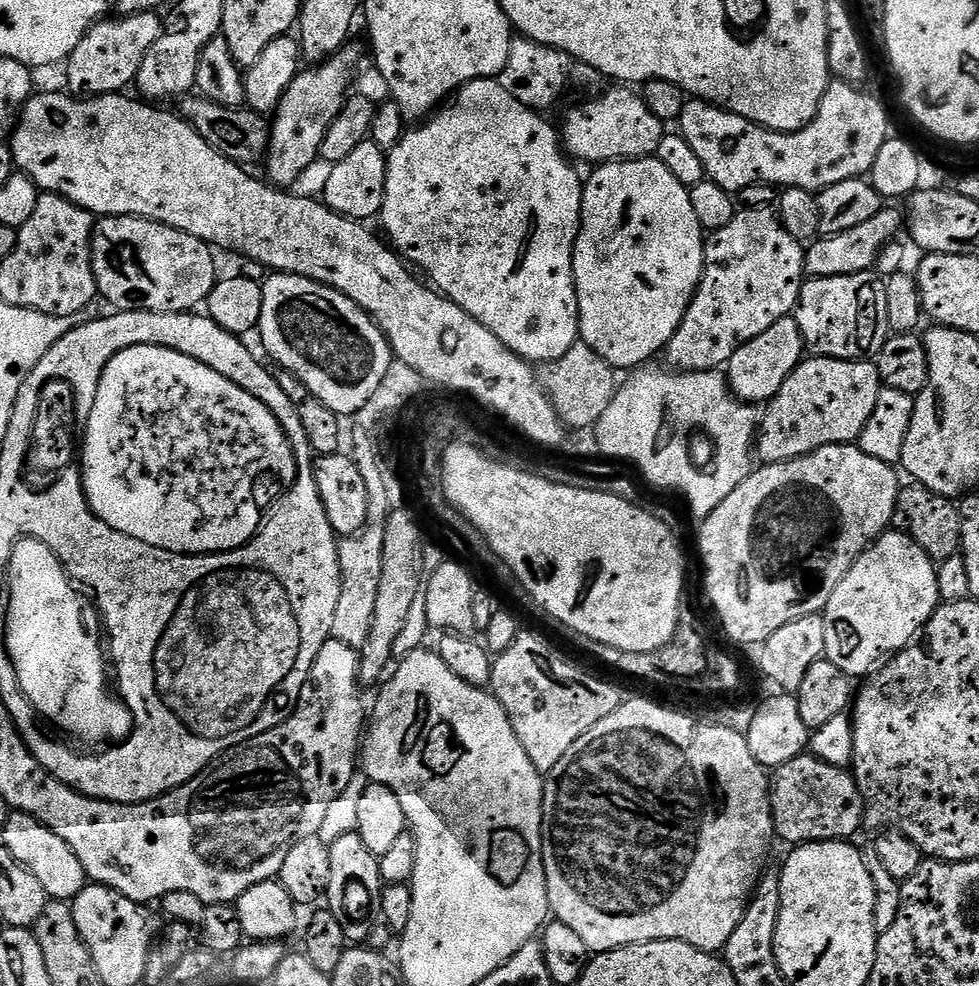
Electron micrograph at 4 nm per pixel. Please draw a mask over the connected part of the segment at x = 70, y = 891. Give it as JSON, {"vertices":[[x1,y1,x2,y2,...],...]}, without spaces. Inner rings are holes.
{"vertices":[[13,811,2,829,2,836,4,836,3,847,8,848,10,854,14,854,14,858,18,858,18,862,22,862,22,866,26,866,26,870,30,870,34,878,38,878,38,882,42,882,42,890,46,890,51,899,71,902,89,883,78,854,74,854,74,850,70,850,70,846,62,842,62,838,58,838,54,830,50,830,30,814]]}

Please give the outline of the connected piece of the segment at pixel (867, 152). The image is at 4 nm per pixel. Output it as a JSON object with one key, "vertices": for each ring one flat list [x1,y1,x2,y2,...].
{"vertices":[[829,83,818,106,818,114,797,132,772,132,738,114,727,112,725,108,717,108,706,100,692,98,682,110,678,132,686,138,686,142,690,142,694,154,702,158,707,179,722,186,729,194,738,194,751,184,774,184,819,193,821,188,829,188,843,180,854,180,871,173,874,158,878,158,878,150,882,150,882,146,890,138,888,112,884,109,883,102,868,92,860,91,864,90,854,84]]}

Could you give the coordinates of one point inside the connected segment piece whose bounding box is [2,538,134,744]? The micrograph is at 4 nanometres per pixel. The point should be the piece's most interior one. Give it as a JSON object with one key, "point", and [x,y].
{"point":[53,634]}

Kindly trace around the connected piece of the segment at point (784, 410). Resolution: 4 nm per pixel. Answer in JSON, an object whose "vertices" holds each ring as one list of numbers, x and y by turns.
{"vertices":[[825,356,801,360,790,378,782,382,782,390,763,409,754,441,755,455,759,459,761,456,764,464,777,464,822,446,859,441,870,414,874,414,881,387,875,363,868,360,835,360]]}

